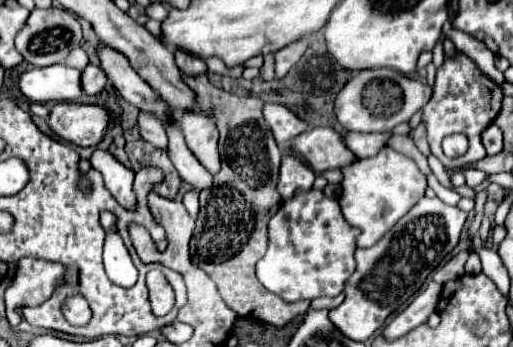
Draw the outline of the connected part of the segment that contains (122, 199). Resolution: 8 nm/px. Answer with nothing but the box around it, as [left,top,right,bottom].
[91,151,135,209]

